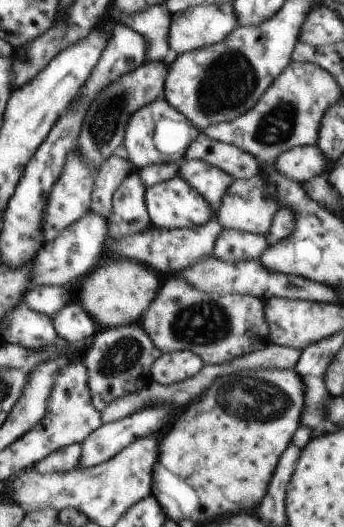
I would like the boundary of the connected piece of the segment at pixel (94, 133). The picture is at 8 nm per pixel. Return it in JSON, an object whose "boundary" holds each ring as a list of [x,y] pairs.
{"boundary":[[[170,59],[166,63],[162,61],[143,63],[139,68],[121,75],[108,84],[101,92],[98,92],[94,101],[88,106],[75,148],[95,166],[95,172],[99,169],[99,165],[113,156],[116,148],[123,144],[131,117],[144,106],[165,97],[164,86],[169,72],[168,63]]]}

